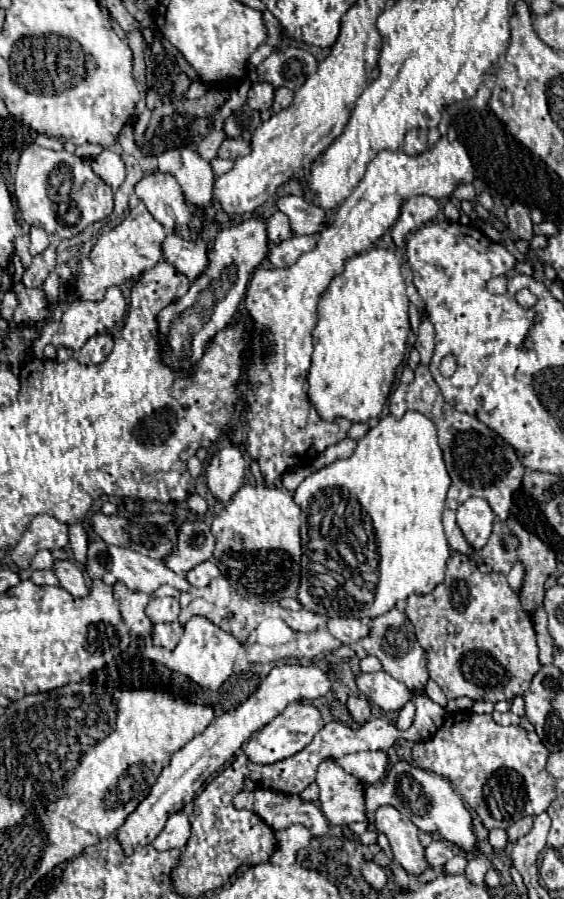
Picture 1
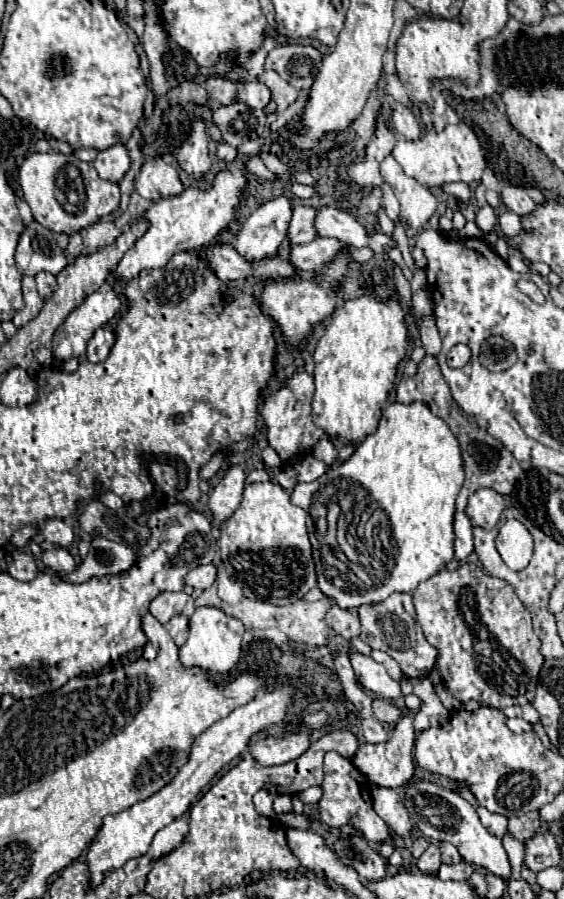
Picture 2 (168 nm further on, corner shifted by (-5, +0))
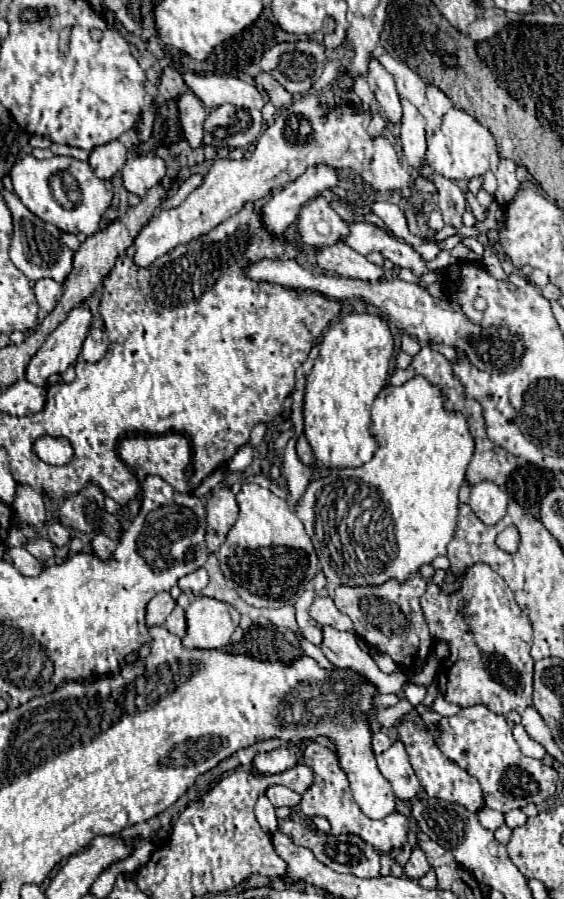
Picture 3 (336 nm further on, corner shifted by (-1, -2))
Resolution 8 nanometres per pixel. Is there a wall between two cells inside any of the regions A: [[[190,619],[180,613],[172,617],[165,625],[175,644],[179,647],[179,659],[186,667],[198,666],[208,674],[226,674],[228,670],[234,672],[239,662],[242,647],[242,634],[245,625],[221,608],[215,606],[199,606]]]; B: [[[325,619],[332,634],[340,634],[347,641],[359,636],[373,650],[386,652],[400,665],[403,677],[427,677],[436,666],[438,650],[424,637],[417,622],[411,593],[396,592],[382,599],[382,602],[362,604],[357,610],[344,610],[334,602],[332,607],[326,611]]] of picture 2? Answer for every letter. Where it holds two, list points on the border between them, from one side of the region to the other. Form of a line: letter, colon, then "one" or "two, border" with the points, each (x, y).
A: two, border (189, 619), (187, 637), (185, 642), (179, 647)
B: two, border (356, 610), (360, 622), (359, 637)

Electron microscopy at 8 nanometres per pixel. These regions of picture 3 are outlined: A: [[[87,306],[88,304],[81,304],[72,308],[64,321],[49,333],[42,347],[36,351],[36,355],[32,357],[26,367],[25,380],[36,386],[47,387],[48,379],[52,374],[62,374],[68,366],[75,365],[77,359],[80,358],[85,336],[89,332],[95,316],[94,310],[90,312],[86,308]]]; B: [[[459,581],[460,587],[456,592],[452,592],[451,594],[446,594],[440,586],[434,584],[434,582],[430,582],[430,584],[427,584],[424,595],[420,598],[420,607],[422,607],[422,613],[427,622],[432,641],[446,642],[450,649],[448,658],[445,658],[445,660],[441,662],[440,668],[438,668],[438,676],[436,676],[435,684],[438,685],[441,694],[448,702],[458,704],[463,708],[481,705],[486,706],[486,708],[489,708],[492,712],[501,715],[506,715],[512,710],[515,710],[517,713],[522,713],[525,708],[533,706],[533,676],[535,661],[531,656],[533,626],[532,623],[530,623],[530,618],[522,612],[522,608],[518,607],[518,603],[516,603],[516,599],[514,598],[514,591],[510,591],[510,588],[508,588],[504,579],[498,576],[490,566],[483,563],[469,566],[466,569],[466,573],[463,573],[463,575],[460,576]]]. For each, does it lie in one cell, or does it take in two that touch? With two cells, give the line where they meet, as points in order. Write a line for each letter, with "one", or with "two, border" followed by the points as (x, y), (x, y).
A: one
B: one

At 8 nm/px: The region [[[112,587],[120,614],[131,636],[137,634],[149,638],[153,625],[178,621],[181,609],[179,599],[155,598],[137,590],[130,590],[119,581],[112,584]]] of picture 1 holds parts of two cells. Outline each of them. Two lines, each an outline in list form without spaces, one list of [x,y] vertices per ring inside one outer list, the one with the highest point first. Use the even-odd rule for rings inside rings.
[[[119,581],[112,584],[112,587],[120,614],[131,636],[134,637],[134,634],[137,634],[137,636],[151,637],[153,623],[146,615],[146,607],[152,595],[130,590]]]
[[[151,597],[146,607],[146,615],[153,625],[178,621],[181,609],[179,603],[179,599],[174,597]]]

